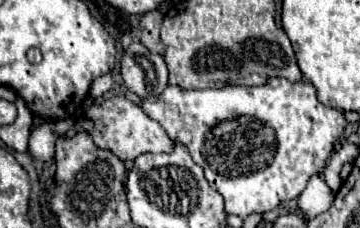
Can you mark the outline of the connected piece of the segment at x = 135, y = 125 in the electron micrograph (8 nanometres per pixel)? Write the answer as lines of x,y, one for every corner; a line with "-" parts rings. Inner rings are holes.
113,96
105,100
103,104
95,104
91,110
85,112
85,130
93,136
95,144
99,148
107,148
115,152
121,160
131,162
141,154
147,152
171,152
173,140
167,136
167,132
151,120
135,102
131,102
125,96

